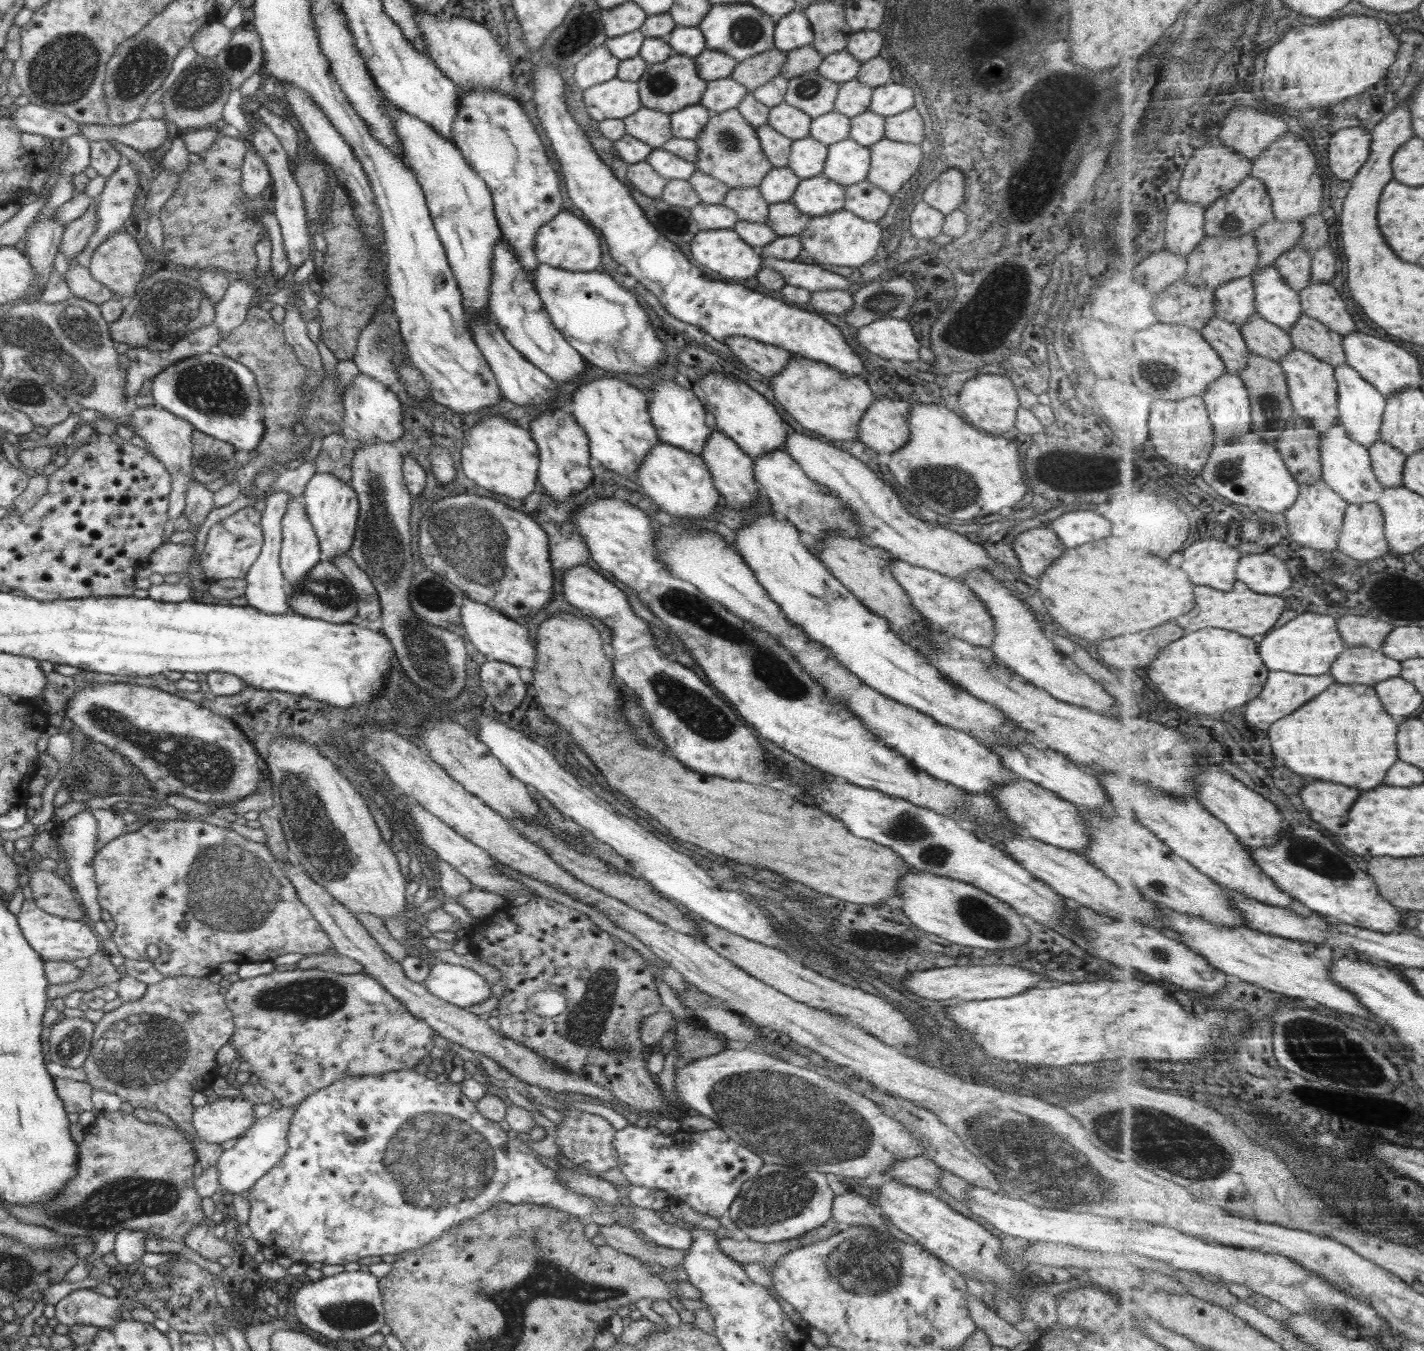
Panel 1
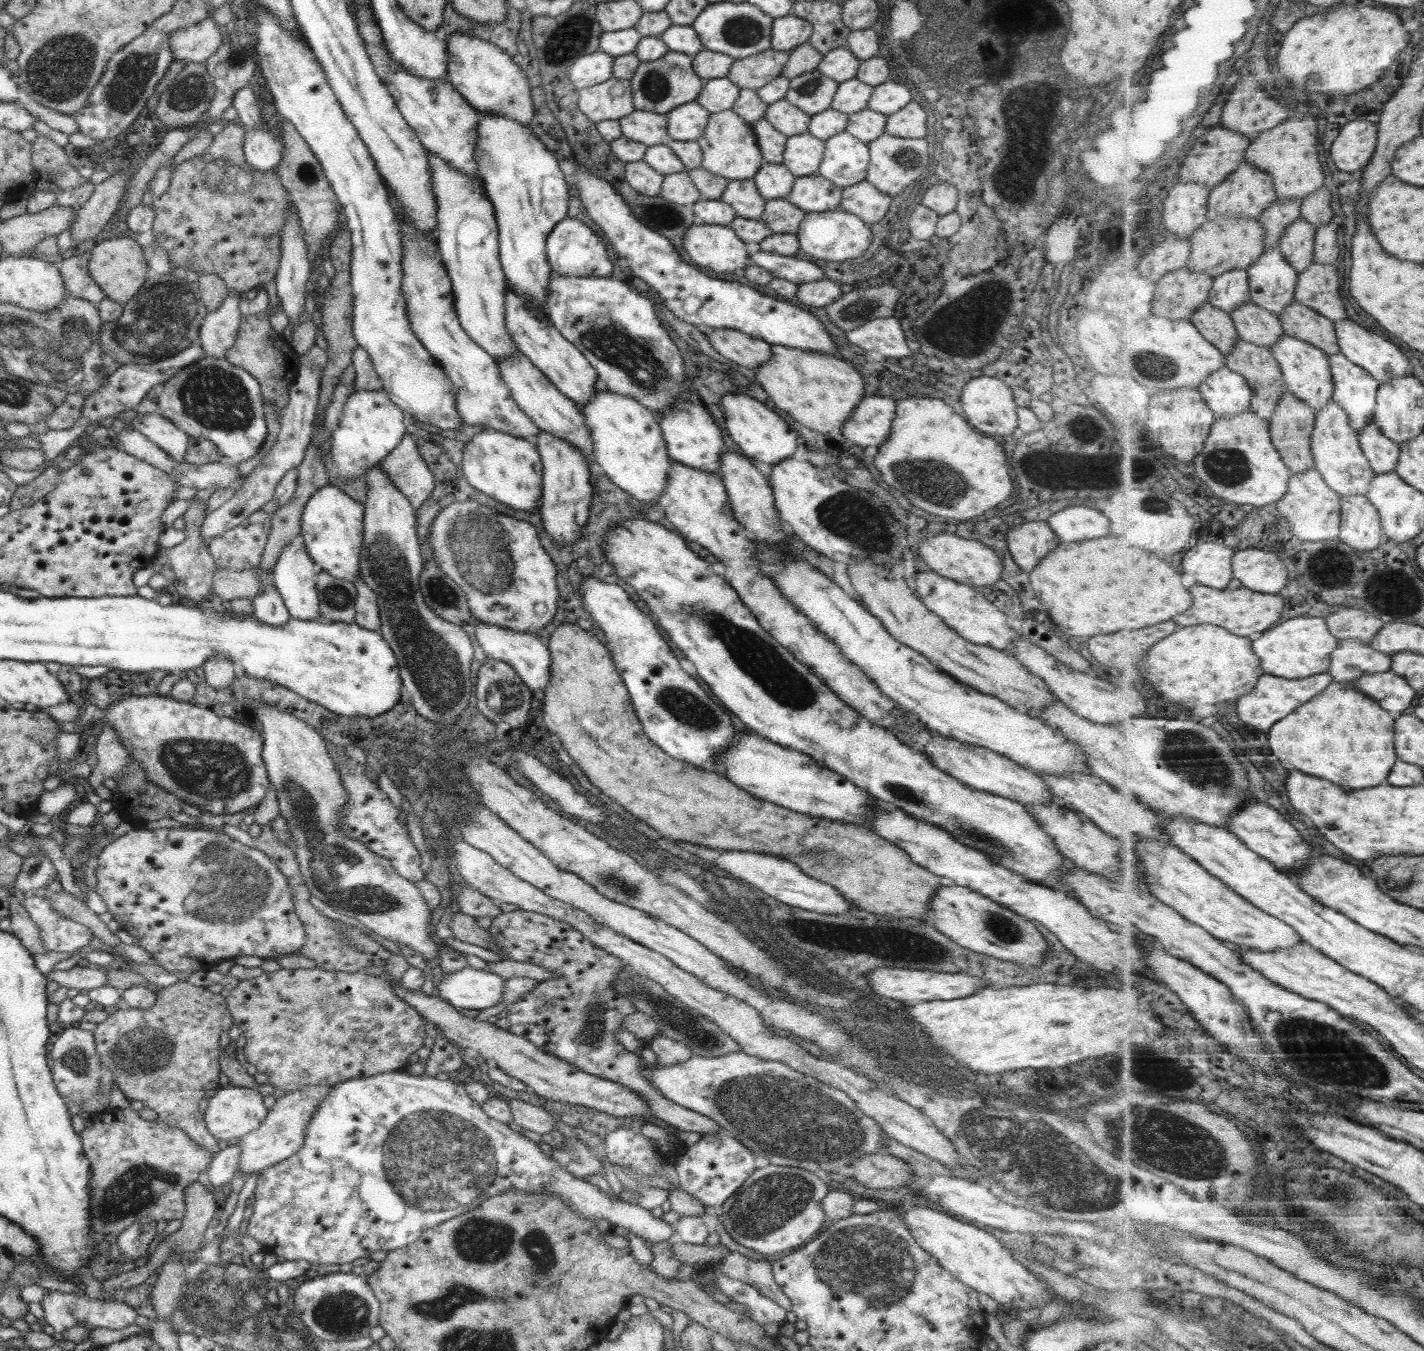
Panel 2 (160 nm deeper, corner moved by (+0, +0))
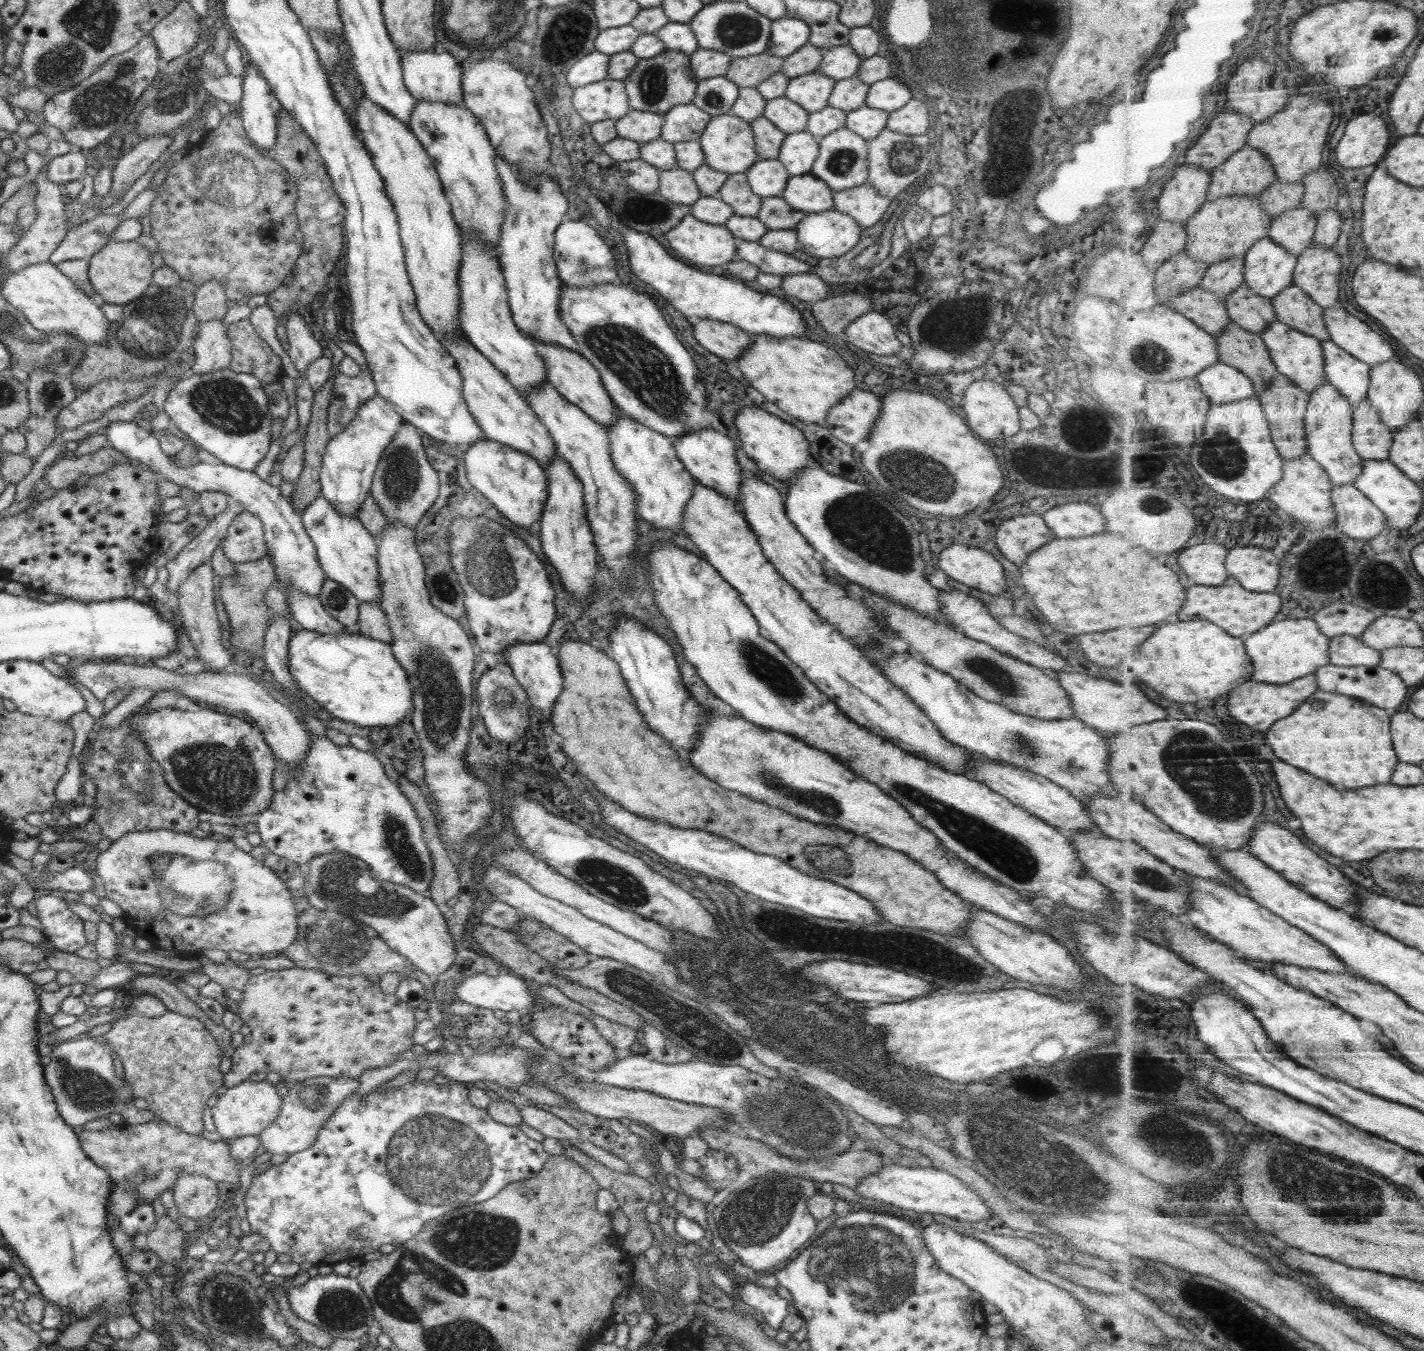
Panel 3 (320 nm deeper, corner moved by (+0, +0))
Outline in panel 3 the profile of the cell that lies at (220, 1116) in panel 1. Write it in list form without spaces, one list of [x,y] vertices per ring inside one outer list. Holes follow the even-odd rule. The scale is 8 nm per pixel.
[[[250,1079],[228,1088],[225,1094],[220,1095],[216,1106],[211,1109],[217,1131],[224,1138],[258,1136],[280,1114],[282,1099],[278,1095],[278,1088],[279,1086],[269,1084],[267,1081],[252,1082]]]

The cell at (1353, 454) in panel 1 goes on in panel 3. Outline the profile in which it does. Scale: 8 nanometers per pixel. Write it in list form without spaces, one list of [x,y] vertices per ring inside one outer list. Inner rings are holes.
[[[1330,381],[1323,384],[1311,395],[1306,423],[1309,453],[1324,465],[1336,485],[1356,484],[1363,475],[1365,459],[1355,447],[1355,409],[1347,396]]]

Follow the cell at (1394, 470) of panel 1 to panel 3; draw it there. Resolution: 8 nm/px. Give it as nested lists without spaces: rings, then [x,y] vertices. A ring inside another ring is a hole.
[[[1369,398],[1354,409],[1356,450],[1365,460],[1388,460],[1395,443],[1394,430],[1383,421],[1380,409]]]

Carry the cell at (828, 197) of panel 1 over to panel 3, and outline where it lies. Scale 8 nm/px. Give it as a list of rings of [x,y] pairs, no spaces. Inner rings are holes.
[[[814,175],[791,176],[780,197],[794,209],[806,213],[834,209],[833,189]]]

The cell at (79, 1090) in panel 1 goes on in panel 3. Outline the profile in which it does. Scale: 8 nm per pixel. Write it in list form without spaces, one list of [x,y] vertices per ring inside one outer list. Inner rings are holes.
[[[158,1118],[142,1124],[118,1124],[102,1131],[84,1129],[78,1136],[82,1151],[88,1159],[113,1180],[113,1190],[108,1198],[108,1213],[118,1220],[130,1213],[138,1200],[152,1204],[165,1190],[173,1189],[182,1172],[200,1174],[217,1183],[230,1182],[239,1187],[236,1195],[241,1192],[241,1162],[232,1160],[228,1152],[229,1144],[190,1134]]]

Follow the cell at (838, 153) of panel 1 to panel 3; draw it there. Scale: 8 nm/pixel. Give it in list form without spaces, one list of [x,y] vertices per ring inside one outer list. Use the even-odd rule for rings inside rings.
[[[844,127],[819,138],[818,141],[819,155],[808,174],[823,180],[834,191],[848,190],[867,182],[869,169],[867,140]]]

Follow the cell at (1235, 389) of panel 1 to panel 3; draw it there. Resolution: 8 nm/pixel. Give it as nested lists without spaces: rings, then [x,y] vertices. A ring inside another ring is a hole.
[[[1220,362],[1207,368],[1206,371],[1200,373],[1196,378],[1203,384],[1204,392],[1211,396],[1211,401],[1214,405],[1251,399],[1257,394],[1255,382],[1252,381],[1252,378],[1248,377],[1247,373],[1242,372],[1239,368],[1225,362]]]

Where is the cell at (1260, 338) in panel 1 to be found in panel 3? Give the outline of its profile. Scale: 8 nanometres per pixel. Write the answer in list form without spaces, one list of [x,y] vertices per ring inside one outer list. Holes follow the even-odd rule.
[[[1247,282],[1226,296],[1234,323],[1261,335],[1279,320],[1271,298],[1258,294]]]

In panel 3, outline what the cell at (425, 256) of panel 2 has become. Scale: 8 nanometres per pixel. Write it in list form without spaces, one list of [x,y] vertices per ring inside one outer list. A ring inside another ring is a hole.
[[[445,330],[445,332],[435,333],[443,348],[448,350],[448,354],[452,355],[456,361],[458,370],[463,378],[463,395],[468,410],[472,413],[476,424],[483,430],[486,439],[495,440],[500,444],[505,444],[510,448],[515,448],[541,465],[550,464],[555,455],[555,442],[550,436],[548,429],[541,423],[541,420],[535,415],[535,412],[528,406],[526,399],[508,382],[504,373],[500,372],[484,355],[480,353],[470,341],[464,337],[464,333],[457,334],[455,330]]]

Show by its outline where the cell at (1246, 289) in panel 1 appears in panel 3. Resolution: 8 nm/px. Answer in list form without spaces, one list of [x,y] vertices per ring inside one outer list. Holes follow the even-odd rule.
[[[1242,258],[1223,260],[1208,269],[1201,286],[1226,298],[1247,282],[1245,270],[1245,260]]]

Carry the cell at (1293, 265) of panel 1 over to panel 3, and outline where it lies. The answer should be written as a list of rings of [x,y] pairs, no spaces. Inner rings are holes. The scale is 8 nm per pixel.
[[[1302,204],[1275,218],[1270,237],[1300,256],[1315,243],[1318,226],[1319,214]]]

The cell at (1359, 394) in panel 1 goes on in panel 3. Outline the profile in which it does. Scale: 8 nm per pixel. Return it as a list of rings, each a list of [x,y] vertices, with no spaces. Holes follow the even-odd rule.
[[[1332,339],[1323,341],[1323,345],[1327,355],[1328,379],[1347,396],[1355,408],[1370,396],[1373,366]]]

